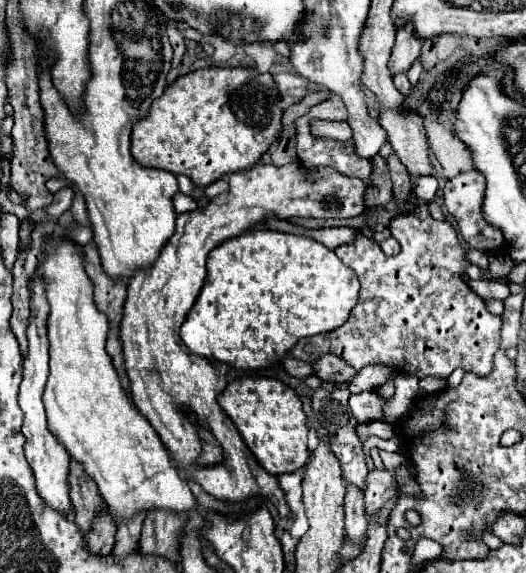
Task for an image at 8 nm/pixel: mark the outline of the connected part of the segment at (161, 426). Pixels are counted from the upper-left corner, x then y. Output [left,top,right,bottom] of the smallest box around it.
[120,163,364,517]

